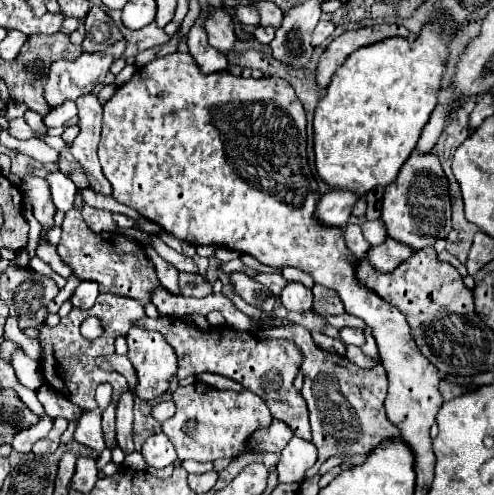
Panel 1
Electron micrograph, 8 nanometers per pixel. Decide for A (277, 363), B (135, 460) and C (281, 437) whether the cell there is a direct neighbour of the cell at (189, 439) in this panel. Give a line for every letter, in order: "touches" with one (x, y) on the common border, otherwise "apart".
A: touches (262, 400)
B: apart
C: touches (257, 431)

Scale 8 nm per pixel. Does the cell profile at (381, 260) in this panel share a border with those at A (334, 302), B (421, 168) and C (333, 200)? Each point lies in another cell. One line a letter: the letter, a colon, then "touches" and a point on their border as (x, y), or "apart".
A: apart
B: touches (401, 243)
C: apart

